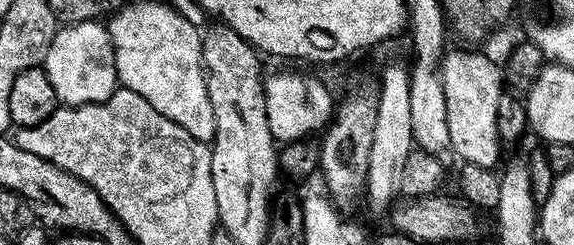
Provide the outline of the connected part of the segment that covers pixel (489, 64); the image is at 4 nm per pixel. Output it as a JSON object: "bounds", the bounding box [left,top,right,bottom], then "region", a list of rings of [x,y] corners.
{"bounds":[441,51,503,169],"region":[[[446,51],[441,58],[441,85],[445,95],[447,110],[447,130],[451,130],[451,146],[454,153],[464,163],[475,166],[487,166],[496,169],[497,159],[503,152],[503,145],[496,132],[496,116],[499,110],[499,98],[503,91],[503,72],[489,56],[481,52],[453,52]]]}

